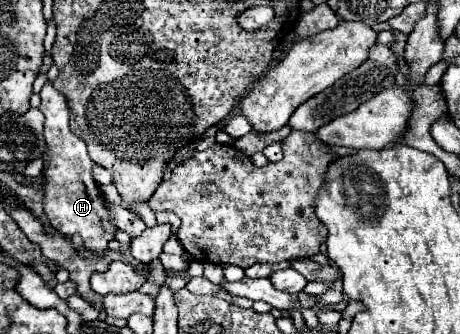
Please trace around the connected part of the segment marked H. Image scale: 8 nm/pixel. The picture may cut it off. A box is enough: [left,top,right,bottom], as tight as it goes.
[40,82,118,256]

